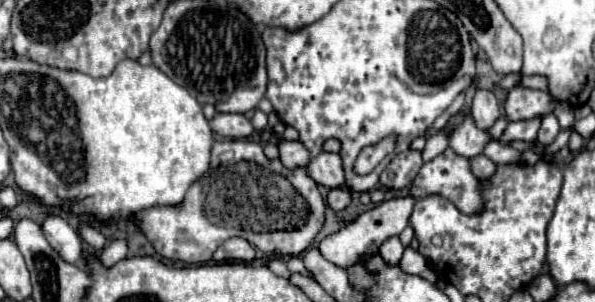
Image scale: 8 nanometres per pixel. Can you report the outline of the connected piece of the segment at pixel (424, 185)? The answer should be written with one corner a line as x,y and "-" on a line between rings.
447,147
441,155
437,155
433,161
425,163
417,177
413,179
413,185
409,189
409,195
415,199
427,197
427,195
441,195
445,199
449,199
459,213
463,215
477,215
483,211
485,207
485,197
483,197
483,189
481,189
481,181
471,173
471,163
467,157
457,155
451,147

